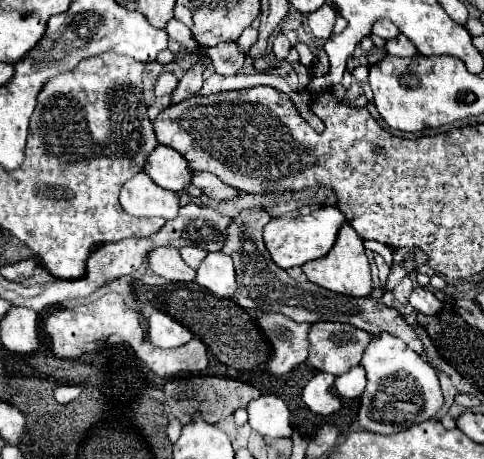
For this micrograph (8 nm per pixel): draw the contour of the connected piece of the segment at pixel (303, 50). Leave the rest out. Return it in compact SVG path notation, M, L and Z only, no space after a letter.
M298 43L294 46L294 48L297 50L300 56L300 62L311 70L315 59L314 53L304 43Z

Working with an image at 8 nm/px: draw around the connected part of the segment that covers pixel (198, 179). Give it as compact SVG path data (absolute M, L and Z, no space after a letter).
M194 172L192 184L198 186L206 196L210 196L214 200L232 200L238 196L238 190L224 184L220 178L216 178L210 172Z

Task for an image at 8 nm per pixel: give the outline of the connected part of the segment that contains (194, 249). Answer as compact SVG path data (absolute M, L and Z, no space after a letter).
M184 246L182 250L180 250L180 256L182 256L182 260L190 266L190 268L198 268L200 266L200 262L202 262L202 258L206 256L206 250L202 250L202 248L198 248L198 246Z

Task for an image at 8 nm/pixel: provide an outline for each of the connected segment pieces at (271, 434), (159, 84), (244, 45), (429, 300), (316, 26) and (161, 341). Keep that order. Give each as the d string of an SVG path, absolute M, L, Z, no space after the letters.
M274 394L260 396L248 404L250 426L266 438L290 438L290 410L286 402Z
M164 70L164 72L158 76L156 84L154 84L156 96L166 96L166 94L170 94L170 92L176 88L176 82L178 82L176 74L174 74L172 70Z
M242 34L242 36L236 40L236 44L238 44L238 50L240 50L244 56L248 56L248 52L250 52L250 46L252 46L256 40L258 40L258 34Z
M414 288L412 296L410 296L410 304L416 312L422 314L438 314L442 310L442 302L434 296L434 292L430 292L428 288Z
M324 4L318 12L314 12L314 14L308 16L308 26L310 26L310 30L312 30L312 34L314 34L316 38L326 40L326 38L332 36L334 20L336 20L334 8L332 8L330 4Z
M154 312L148 320L148 336L158 348L176 348L192 338L192 332L164 312Z

